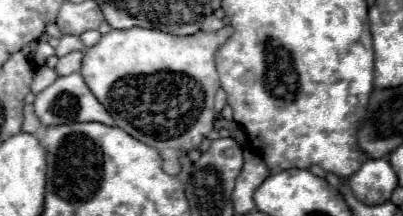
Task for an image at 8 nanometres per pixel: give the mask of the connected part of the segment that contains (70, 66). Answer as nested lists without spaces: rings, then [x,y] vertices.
[[[74,51],[74,53],[68,53],[66,57],[62,57],[58,61],[58,65],[54,67],[54,71],[62,77],[62,75],[70,75],[74,71],[80,71],[80,63],[82,63],[82,53],[80,51]]]

